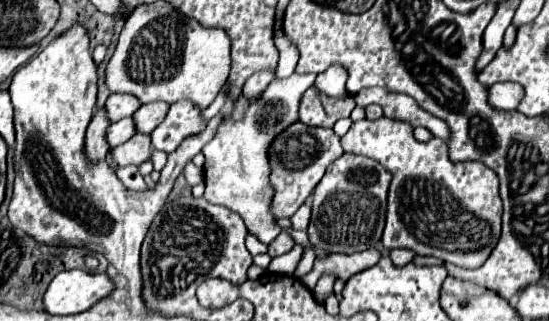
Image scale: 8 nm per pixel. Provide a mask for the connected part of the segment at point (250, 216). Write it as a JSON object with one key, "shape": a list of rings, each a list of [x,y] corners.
{"shape":[[[293,73],[291,77],[271,81],[269,87],[261,93],[259,99],[249,99],[247,101],[247,99],[241,99],[241,95],[239,95],[233,101],[231,115],[221,121],[221,125],[217,127],[213,139],[203,147],[203,155],[205,155],[205,199],[209,203],[225,205],[227,209],[239,213],[243,217],[249,233],[255,235],[265,245],[269,245],[281,233],[281,227],[277,225],[277,219],[271,213],[273,187],[269,183],[269,173],[271,173],[269,147],[271,147],[271,143],[273,143],[273,139],[277,135],[281,135],[289,125],[299,121],[299,101],[301,101],[305,89],[313,85],[313,81],[315,81],[313,73],[307,73],[307,75]]]}

